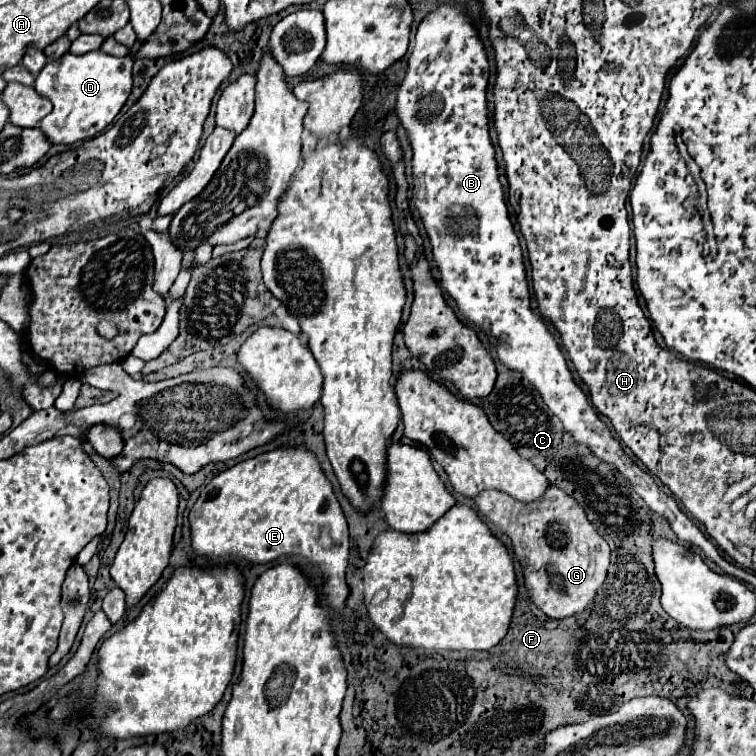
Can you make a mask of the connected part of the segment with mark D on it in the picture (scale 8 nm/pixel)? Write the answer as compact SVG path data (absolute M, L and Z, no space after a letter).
M89 51L87 55L71 55L65 53L61 59L49 61L43 71L37 75L35 79L35 91L43 97L47 97L53 103L53 111L41 119L39 127L45 133L45 137L53 143L53 145L75 145L81 141L87 141L95 135L99 135L113 119L115 115L121 111L123 103L127 101L129 93L131 93L131 67L133 67L133 57L125 55L125 57L111 57L103 51Z

